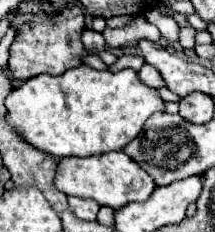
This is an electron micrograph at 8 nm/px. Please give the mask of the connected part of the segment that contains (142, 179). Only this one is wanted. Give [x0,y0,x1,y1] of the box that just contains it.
[53,150,155,210]

